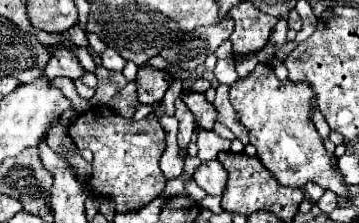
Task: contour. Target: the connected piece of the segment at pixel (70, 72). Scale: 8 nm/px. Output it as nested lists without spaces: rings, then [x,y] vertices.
[[[57,50],[51,56],[49,64],[45,66],[43,74],[47,78],[51,78],[51,80],[57,78],[57,76],[65,76],[65,78],[77,80],[77,78],[81,78],[85,74],[85,70],[83,70],[83,66],[79,64],[79,60],[77,60],[77,56],[73,52],[69,52],[69,50]]]

